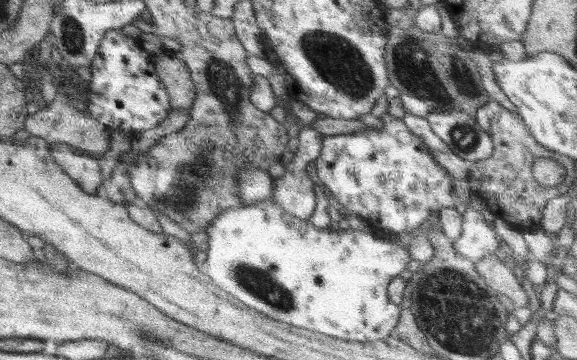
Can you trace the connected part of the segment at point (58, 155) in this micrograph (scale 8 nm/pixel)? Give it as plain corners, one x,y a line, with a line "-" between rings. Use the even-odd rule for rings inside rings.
63,143
50,146
55,161
87,194
101,193
103,177
98,160

